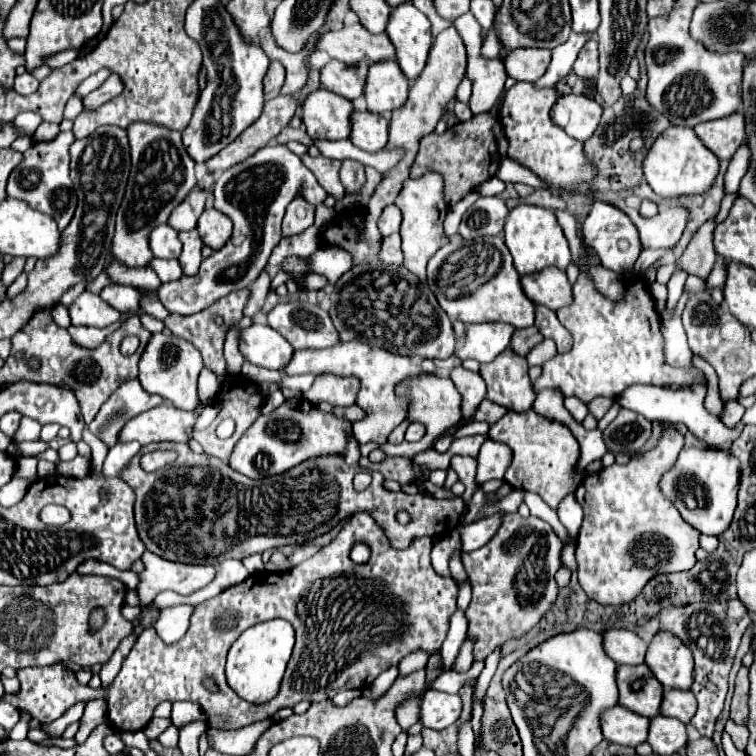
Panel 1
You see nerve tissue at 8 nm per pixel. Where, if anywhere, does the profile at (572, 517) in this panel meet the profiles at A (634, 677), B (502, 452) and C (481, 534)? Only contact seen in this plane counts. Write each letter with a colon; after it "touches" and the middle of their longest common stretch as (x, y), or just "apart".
A: apart
B: apart
C: apart

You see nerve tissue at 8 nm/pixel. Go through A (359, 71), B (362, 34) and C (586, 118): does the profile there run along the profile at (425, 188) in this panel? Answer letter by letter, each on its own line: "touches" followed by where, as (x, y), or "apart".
A: apart
B: apart
C: apart

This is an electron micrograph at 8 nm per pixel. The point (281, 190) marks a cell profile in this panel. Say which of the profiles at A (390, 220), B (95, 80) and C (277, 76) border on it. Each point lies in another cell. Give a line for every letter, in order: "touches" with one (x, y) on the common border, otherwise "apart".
A: apart
B: apart
C: apart

